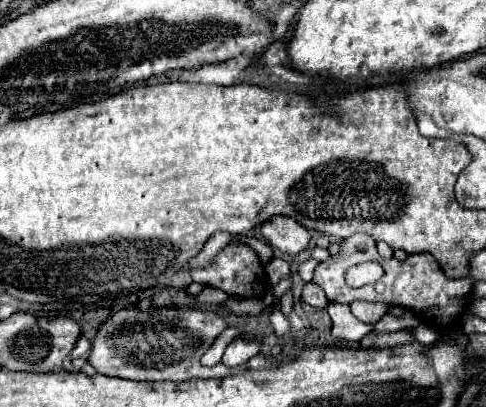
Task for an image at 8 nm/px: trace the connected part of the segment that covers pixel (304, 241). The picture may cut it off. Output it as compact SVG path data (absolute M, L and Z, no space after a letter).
M276 215L264 221L260 227L260 233L264 235L268 245L288 255L296 255L304 251L310 243L310 233L300 223L296 223L292 217L286 217L286 215Z

